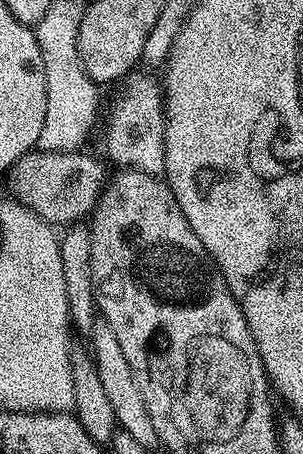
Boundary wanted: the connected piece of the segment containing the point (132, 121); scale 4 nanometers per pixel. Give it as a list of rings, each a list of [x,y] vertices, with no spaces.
[[[133,75],[126,83],[126,90],[115,100],[112,110],[110,112],[110,118],[108,120],[108,126],[106,128],[106,154],[116,164],[115,167],[142,170],[146,174],[153,174],[155,176],[161,175],[165,171],[166,166],[166,114],[165,114],[165,101],[164,92],[161,85],[158,84],[152,76],[136,76]]]

